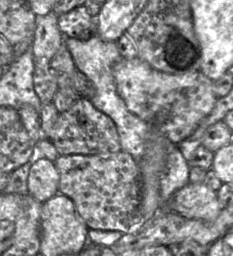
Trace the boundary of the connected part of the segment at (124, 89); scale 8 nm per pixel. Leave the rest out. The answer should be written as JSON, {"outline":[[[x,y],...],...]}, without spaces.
{"outline":[[[135,57],[121,59],[113,67],[117,92],[128,110],[150,125],[154,131],[178,145],[188,138],[212,111],[217,101],[213,81],[200,70],[185,74],[169,74],[151,67]]]}

